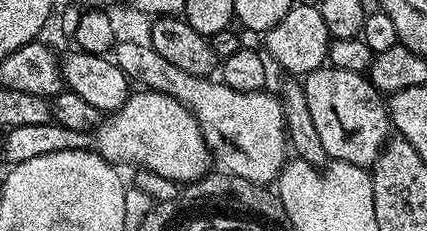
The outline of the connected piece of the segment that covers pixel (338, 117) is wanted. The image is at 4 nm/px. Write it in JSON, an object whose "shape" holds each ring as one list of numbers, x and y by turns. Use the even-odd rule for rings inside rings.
{"shape":[[328,65,304,76,303,82,307,109,311,109,311,121,315,121,326,156,338,163,372,168,391,138,389,109,382,92,376,91,365,75]]}

